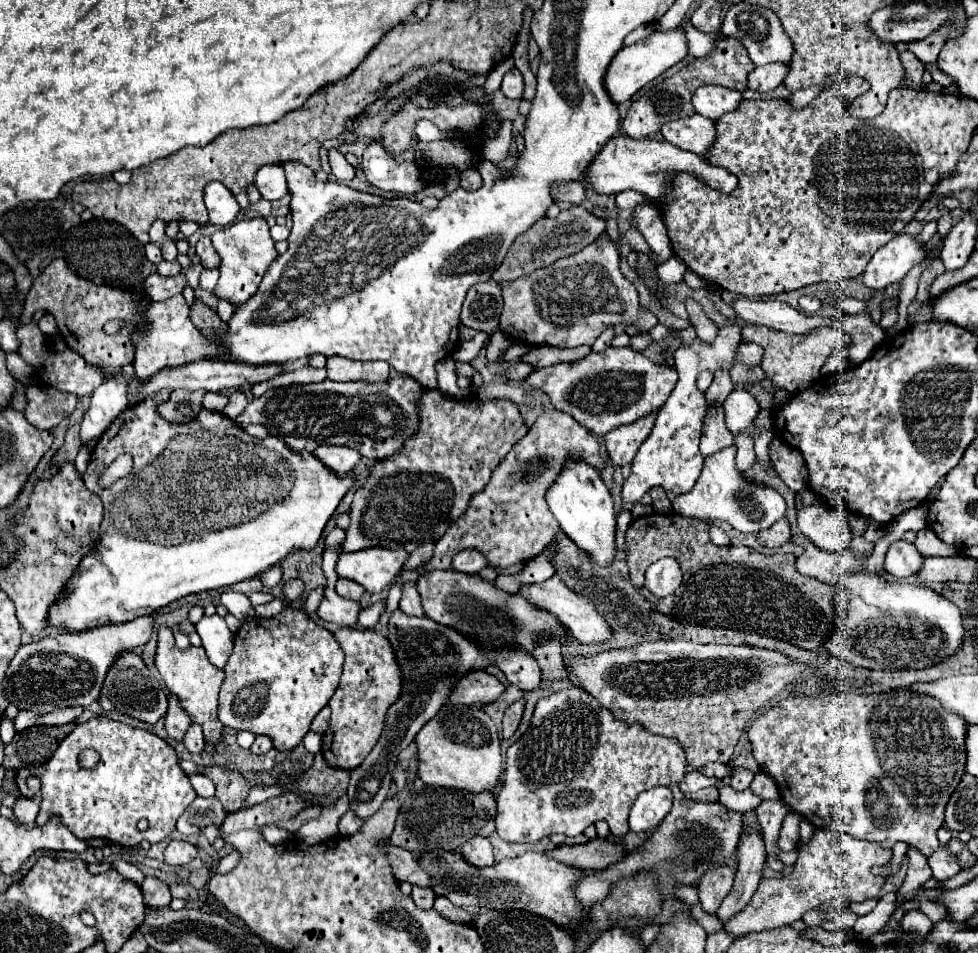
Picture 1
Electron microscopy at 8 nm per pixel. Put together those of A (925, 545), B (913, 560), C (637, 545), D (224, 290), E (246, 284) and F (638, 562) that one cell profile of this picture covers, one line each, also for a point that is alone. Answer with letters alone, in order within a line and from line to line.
A
B
C F
D E

